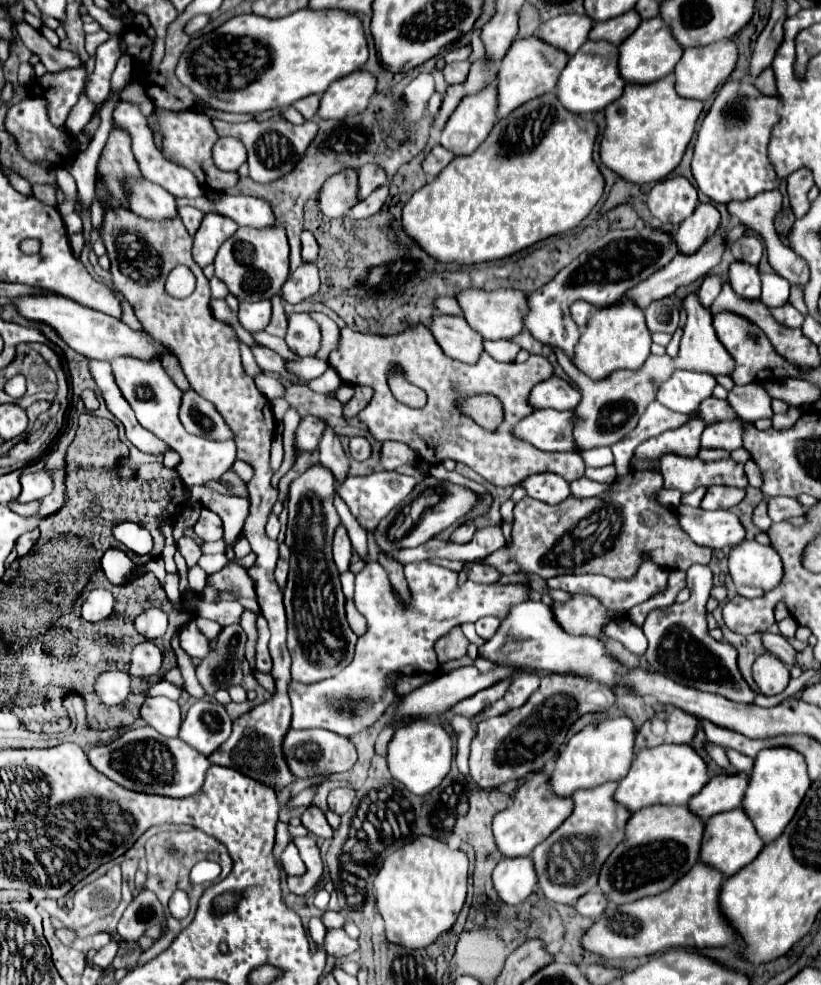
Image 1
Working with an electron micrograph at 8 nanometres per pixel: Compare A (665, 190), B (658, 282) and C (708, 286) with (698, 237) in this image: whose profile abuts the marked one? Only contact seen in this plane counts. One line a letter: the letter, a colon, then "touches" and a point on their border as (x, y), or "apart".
A: touches (688, 215)
B: touches (701, 246)
C: apart

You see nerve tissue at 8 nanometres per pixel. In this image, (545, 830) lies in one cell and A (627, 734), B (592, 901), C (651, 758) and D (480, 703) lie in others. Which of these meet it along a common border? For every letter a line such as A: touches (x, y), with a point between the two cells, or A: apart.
A: touches (553, 792)
B: apart
C: apart
D: apart

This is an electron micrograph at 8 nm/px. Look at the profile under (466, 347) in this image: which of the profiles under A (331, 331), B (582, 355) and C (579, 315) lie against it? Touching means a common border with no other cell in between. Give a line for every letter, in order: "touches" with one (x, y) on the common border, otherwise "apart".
A: apart
B: apart
C: apart

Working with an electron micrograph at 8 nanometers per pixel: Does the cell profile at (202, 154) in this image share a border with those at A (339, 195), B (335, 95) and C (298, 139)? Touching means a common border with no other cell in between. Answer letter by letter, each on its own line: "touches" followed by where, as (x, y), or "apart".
A: apart
B: apart
C: touches (214, 128)

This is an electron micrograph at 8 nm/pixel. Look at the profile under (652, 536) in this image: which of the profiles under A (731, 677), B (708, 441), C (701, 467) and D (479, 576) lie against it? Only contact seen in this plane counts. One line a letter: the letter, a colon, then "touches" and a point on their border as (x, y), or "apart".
A: touches (696, 563)
B: apart
C: touches (662, 476)
D: touches (493, 568)

